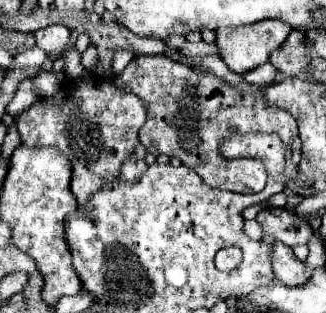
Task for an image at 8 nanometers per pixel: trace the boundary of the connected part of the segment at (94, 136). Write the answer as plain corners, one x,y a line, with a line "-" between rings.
91,78
87,82
77,84
75,88
81,88
81,90
69,90
69,92
55,94
51,98
39,98
17,122
17,128
21,134
23,146
55,146
71,160
73,164
71,192
77,198
79,208
85,208
93,192
97,192
107,182
113,182
119,178
123,162
133,154
135,144
139,142
139,130
147,120
147,108
135,94
119,92
119,88
109,80

